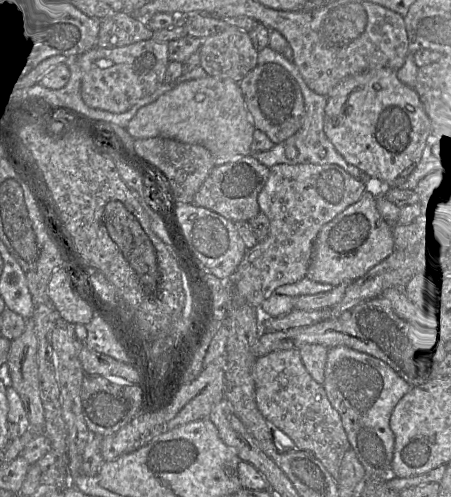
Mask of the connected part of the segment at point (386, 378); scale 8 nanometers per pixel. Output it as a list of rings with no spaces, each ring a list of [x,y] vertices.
[[[346,346],[329,348],[322,385],[329,402],[340,415],[350,446],[365,468],[367,475],[370,478],[380,478],[384,481],[395,478],[392,467],[395,437],[390,428],[390,417],[396,404],[412,386],[386,362]]]

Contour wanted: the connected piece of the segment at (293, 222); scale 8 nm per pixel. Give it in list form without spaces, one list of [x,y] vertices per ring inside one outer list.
[[[277,164],[269,168],[269,176],[268,179],[263,187],[263,189],[260,191],[257,197],[257,202],[259,205],[260,212],[265,214],[269,220],[270,223],[270,230],[267,238],[263,241],[258,241],[258,243],[253,247],[248,249],[245,252],[245,255],[240,262],[240,264],[237,267],[237,270],[234,273],[234,284],[235,284],[235,292],[244,298],[244,300],[250,304],[251,306],[254,306],[256,308],[259,308],[260,305],[263,303],[264,300],[269,298],[274,290],[282,285],[286,284],[293,284],[297,281],[300,281],[304,277],[306,277],[308,267],[310,264],[310,259],[312,256],[313,246],[315,239],[320,231],[320,229],[328,222],[330,222],[332,219],[334,219],[338,214],[343,212],[346,208],[349,206],[355,204],[358,202],[363,194],[366,192],[366,186],[364,184],[364,181],[357,179],[350,174],[348,174],[346,171],[344,171],[341,167],[335,165],[335,164],[327,164],[327,165],[315,165],[315,164],[295,164],[295,165],[289,165],[289,164]]]

